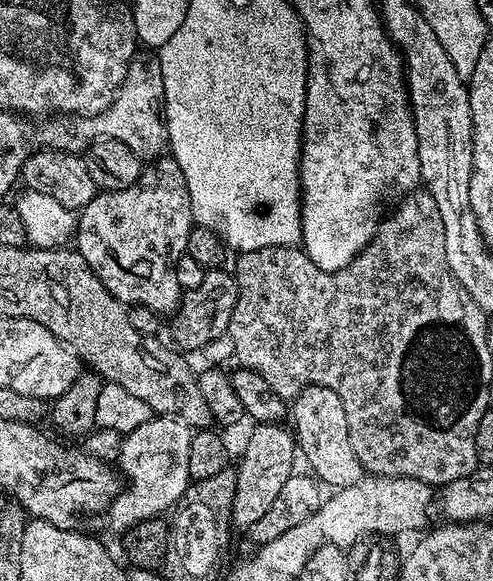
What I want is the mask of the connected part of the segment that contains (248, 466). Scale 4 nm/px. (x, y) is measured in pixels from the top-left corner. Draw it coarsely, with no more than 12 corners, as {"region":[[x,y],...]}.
{"region":[[260,423],[235,466],[232,528],[247,531],[294,476],[291,428]]}

